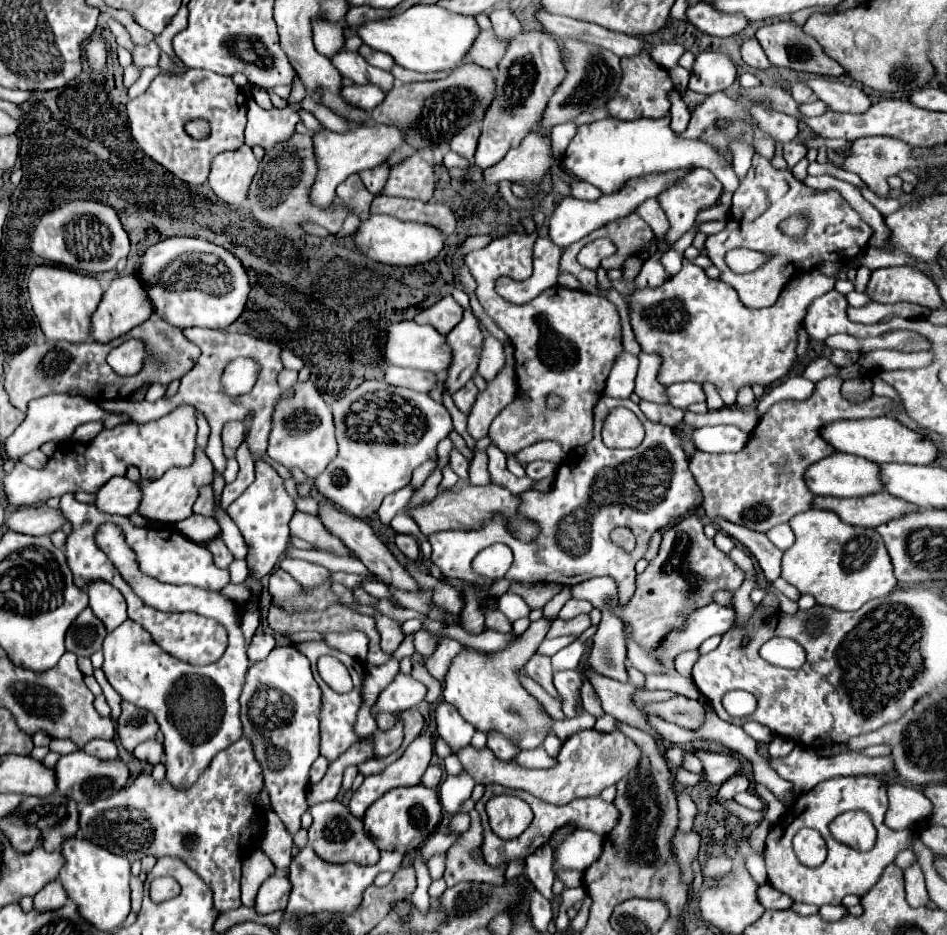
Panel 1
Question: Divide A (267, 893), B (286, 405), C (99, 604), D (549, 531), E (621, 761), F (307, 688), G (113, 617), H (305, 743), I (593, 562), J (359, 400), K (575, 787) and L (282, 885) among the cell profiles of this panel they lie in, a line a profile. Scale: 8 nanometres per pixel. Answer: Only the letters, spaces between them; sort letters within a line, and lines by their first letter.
A L
B
C G
D I
E K
F H
J

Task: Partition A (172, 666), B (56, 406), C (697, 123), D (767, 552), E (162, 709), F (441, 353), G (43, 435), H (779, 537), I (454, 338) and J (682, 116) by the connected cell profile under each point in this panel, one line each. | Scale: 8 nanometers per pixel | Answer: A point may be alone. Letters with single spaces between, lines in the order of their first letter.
A E
B G
C
D
F
H
I
J

